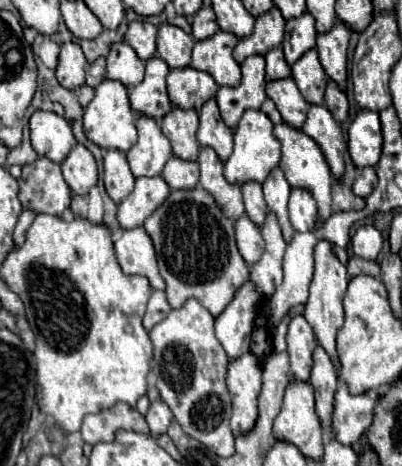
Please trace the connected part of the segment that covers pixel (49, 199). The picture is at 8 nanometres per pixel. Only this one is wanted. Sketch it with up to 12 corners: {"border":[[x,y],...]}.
{"border":[[39,157],[23,165],[19,201],[61,215],[71,189],[61,165]]}

